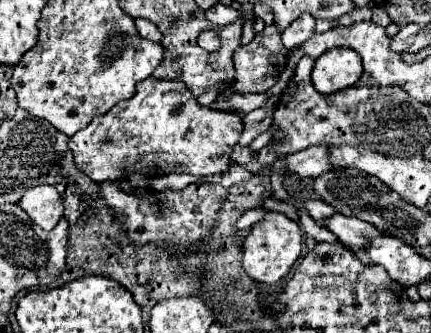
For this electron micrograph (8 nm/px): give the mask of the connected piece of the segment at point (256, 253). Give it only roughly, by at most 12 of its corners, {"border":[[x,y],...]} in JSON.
{"border":[[265,212],[243,238],[243,270],[279,282],[303,254],[297,222]]}

